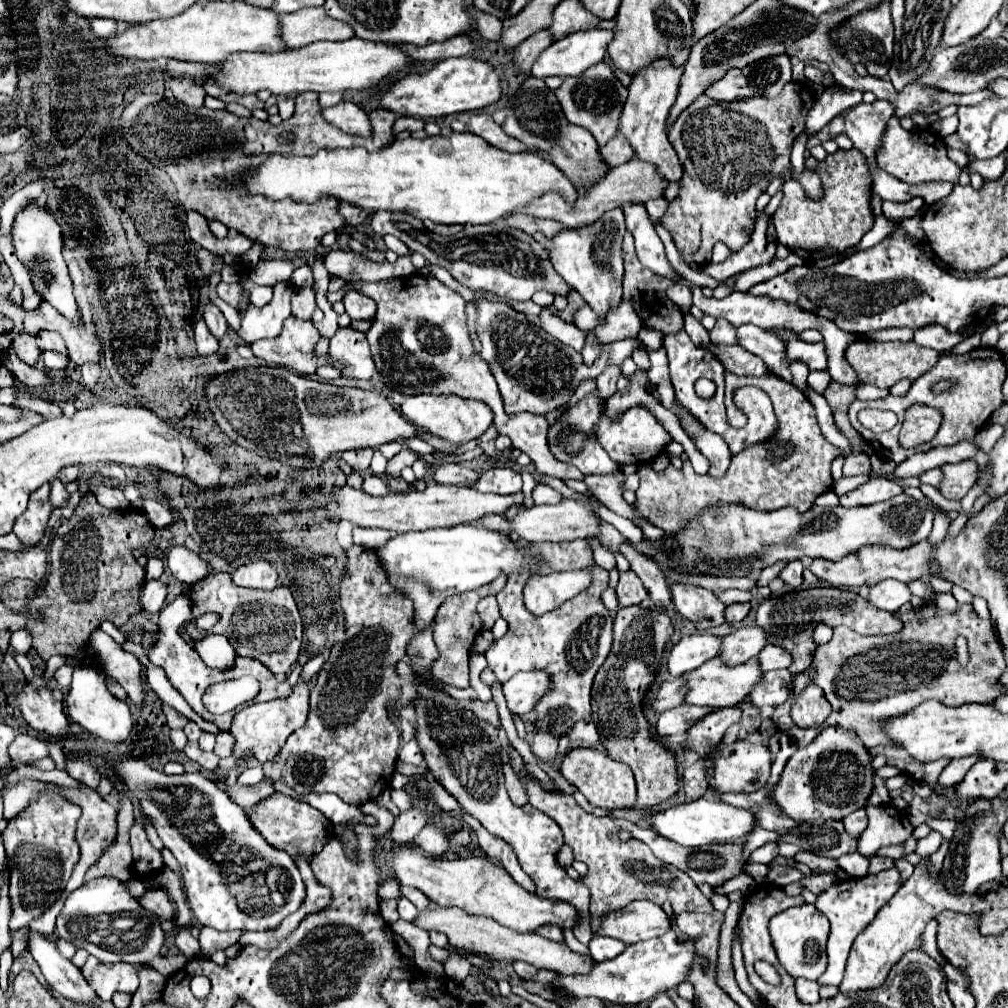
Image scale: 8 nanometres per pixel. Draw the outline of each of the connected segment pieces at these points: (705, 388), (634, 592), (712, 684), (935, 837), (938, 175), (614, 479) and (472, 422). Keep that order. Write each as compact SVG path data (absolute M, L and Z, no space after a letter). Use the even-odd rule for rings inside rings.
M698 379L698 383L696 383L696 393L698 393L698 397L702 397L702 399L712 399L712 397L714 397L714 391L716 391L716 387L714 387L714 383L712 383L710 379Z
M624 571L620 573L620 581L616 585L616 593L618 593L618 601L620 607L630 607L630 605L638 605L644 599L648 599L646 589L642 587L642 581L632 573L632 571Z
M714 657L706 661L702 667L686 673L686 695L684 703L688 705L704 705L704 707L730 707L738 705L740 701L746 699L750 689L756 685L756 681L762 677L762 671L758 667L756 659L750 659L748 663L728 667L722 663L720 657Z
M932 831L928 837L920 839L920 843L918 843L918 847L916 847L916 853L918 853L920 857L932 855L932 853L936 853L936 851L938 851L940 843L942 843L942 837L940 837L940 833Z
M892 117L888 121L888 127L882 135L882 145L876 153L878 165L890 173L900 181L908 184L928 183L929 181L954 181L958 183L958 175L960 175L960 167L954 165L948 157L946 157L946 145L942 145L942 137L938 137L936 133L928 131L928 129L920 129L920 131L904 131L900 127L900 121L896 117Z
M616 471L614 475L586 475L584 477L584 483L594 499L604 503L614 513L626 519L634 519L634 507L622 499L622 487L620 487L622 481L624 481L622 471Z
M430 393L408 395L400 405L400 413L416 427L450 443L464 443L470 439L478 439L492 425L492 411L486 403L476 399L462 399L458 395L430 395Z

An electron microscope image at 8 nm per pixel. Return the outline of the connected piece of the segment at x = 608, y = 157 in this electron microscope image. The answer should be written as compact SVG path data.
M620 133L614 139L610 139L606 145L598 147L598 153L604 159L604 163L608 165L608 169L614 169L614 167L632 159L632 149Z

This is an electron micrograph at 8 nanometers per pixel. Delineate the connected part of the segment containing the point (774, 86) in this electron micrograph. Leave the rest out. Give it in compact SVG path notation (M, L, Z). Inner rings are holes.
M776 55L768 59L754 61L742 69L730 69L720 81L706 89L706 95L716 101L740 101L750 97L776 97L782 87L792 79L792 63L788 55Z

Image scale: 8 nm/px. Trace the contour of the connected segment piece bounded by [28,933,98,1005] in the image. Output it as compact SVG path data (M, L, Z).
M30 933L28 947L40 965L46 983L62 997L82 1005L92 1005L98 999L98 995L94 995L94 989L82 977L82 971L58 953L54 941L44 939L40 933Z

